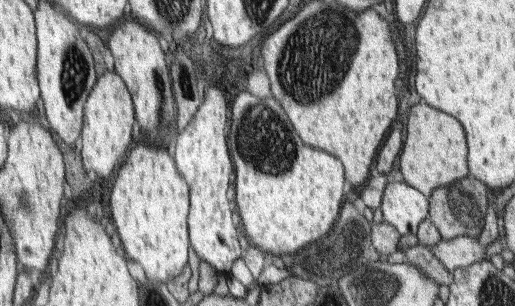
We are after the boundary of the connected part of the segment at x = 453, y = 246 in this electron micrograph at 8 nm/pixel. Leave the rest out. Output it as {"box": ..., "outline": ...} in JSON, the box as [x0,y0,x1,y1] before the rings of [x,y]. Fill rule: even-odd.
{"box":[429,236,487,273],"outline":[[[461,236],[451,240],[442,239],[429,249],[443,263],[443,267],[453,273],[458,268],[484,261],[487,246],[477,241],[477,238]]]}

